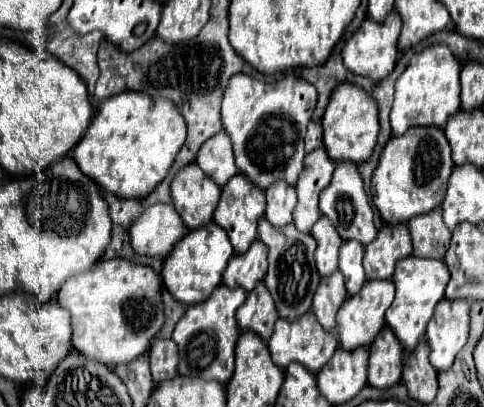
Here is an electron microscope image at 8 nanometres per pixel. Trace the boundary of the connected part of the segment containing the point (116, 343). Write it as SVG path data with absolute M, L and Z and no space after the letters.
M101 259L89 271L67 279L67 283L63 283L63 287L57 293L57 303L71 313L73 347L83 355L99 359L103 365L107 365L111 369L117 365L129 363L129 361L137 359L139 355L147 353L151 347L151 339L161 331L161 327L165 323L161 287L163 287L161 277L149 265L141 265L141 263L135 263L129 259L109 259L109 261Z

